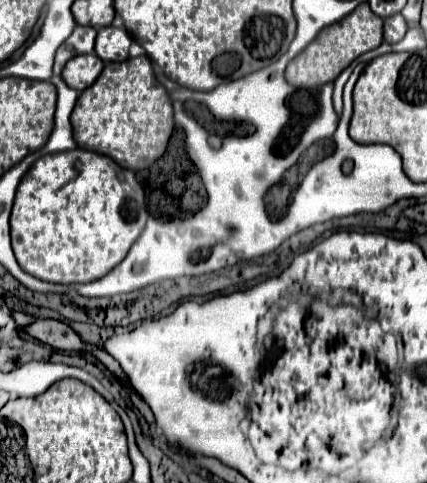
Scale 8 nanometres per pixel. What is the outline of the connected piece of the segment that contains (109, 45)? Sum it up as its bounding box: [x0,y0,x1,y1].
[95,25,133,61]

